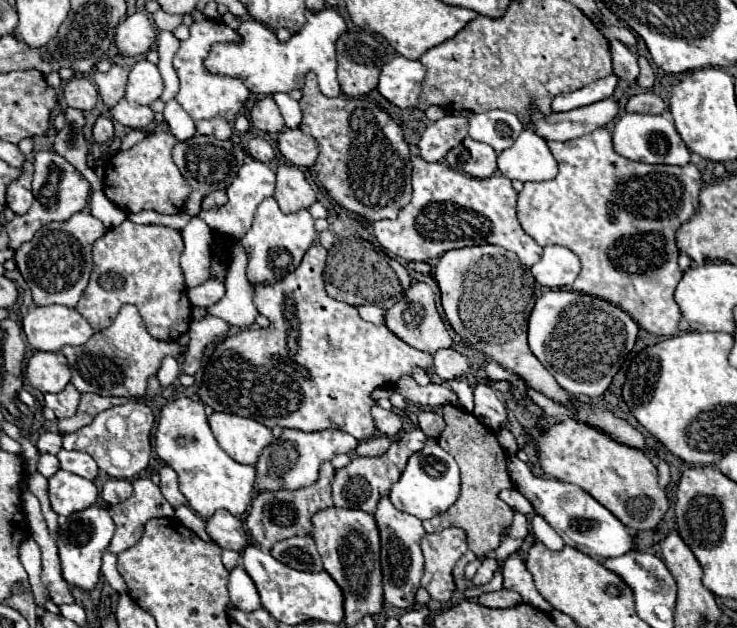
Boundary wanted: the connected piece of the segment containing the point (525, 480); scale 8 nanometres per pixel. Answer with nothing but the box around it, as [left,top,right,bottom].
[508,454,638,560]

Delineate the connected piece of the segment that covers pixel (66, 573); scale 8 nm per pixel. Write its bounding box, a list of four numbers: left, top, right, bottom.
[58,506,114,590]

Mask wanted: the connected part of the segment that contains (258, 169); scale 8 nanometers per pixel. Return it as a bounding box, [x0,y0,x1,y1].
[198,160,276,238]

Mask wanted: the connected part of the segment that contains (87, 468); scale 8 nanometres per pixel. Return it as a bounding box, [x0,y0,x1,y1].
[58,448,98,480]

